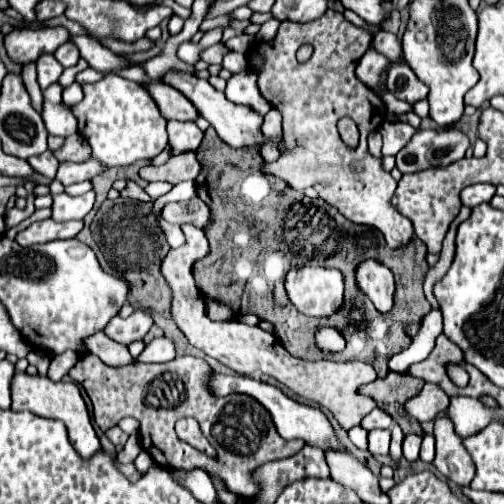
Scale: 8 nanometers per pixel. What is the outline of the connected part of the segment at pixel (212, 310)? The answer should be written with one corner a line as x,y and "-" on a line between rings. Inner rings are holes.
206,298
206,312
212,320
230,320
234,316
228,306
224,306
212,298

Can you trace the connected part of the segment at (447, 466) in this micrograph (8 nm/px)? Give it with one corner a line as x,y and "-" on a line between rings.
436,418
434,438
436,458
432,464
436,466
436,470
442,472
448,480
456,482
458,486
468,486
474,478
474,464
460,438
456,436
450,418

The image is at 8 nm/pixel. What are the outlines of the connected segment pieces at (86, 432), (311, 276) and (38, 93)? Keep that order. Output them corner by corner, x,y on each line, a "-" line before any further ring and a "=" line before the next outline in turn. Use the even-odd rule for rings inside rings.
18,372
14,374
14,378
10,384
11,390
11,409
16,412
34,412
42,418
54,418
54,420
64,420
66,428
68,428
68,436
72,440
80,440
80,444
72,444
74,450
82,456
82,458
92,458
96,452
102,450
102,444
96,435
93,428
91,417
80,396
80,388
74,384
74,382
52,382
50,378
46,376
30,376
26,372
-
32,396
34,396
34,402
32,402
=
292,268
286,274
290,302
306,316
330,316
342,306
344,282
338,270
=
31,62
24,65
21,76
24,84
26,84
26,90
28,90
30,98
32,98
32,106
36,108
36,112
42,112
42,90
38,86
35,63

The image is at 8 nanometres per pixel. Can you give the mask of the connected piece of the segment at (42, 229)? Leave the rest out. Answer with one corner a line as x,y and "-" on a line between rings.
52,218
32,222
26,230
16,234
16,242
20,246
30,246
30,244
42,244
42,242
52,242
52,240
68,240
76,238
78,232
84,228
82,220
70,220
66,224
54,222

